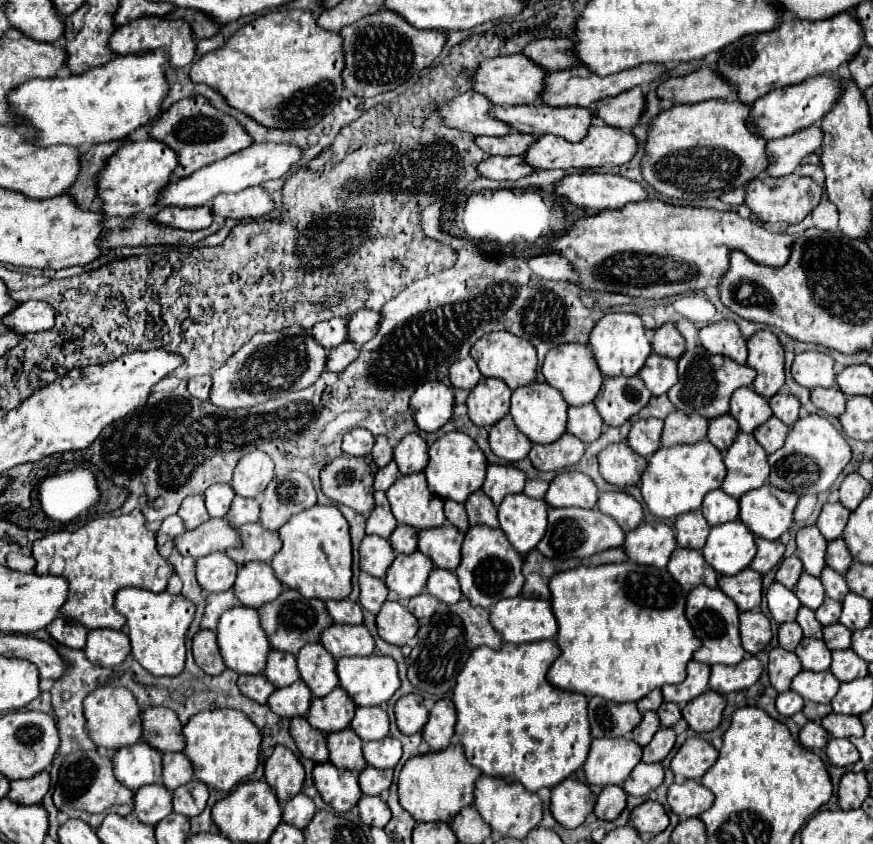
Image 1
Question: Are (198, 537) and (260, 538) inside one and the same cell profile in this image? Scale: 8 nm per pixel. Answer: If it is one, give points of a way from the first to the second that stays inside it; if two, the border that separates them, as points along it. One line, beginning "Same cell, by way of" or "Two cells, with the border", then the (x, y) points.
Two cells, with the border (226, 552), (228, 549), (238, 548), (242, 546), (241, 535), (240, 533), (238, 533), (238, 527)

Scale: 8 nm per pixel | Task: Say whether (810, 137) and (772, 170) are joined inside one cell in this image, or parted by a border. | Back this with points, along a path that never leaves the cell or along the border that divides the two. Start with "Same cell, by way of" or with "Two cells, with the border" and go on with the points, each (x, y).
Same cell, by way of (791, 158)

